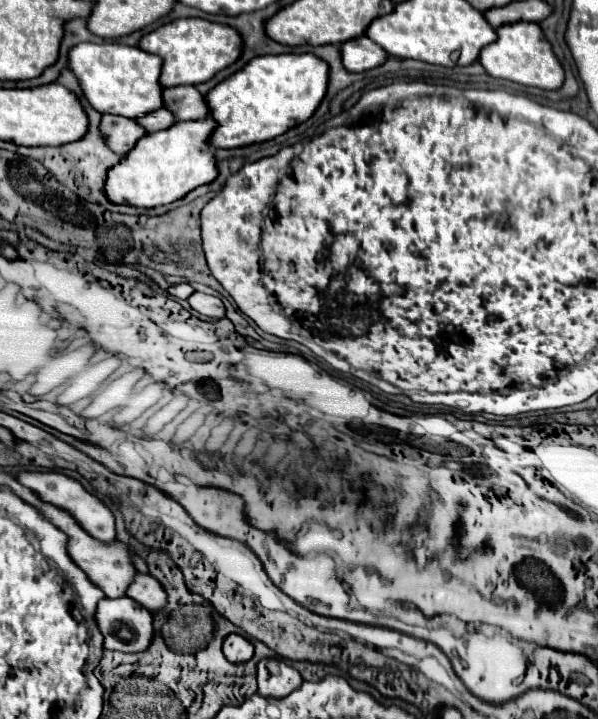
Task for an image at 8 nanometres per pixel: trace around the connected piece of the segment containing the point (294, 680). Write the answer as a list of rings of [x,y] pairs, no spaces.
[[[275,657],[257,663],[257,683],[257,693],[263,697],[287,697],[303,683],[303,677],[295,667]]]

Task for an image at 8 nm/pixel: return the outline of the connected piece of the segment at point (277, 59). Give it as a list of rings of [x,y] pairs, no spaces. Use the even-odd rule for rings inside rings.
[[[311,53],[305,55],[265,55],[259,59],[253,59],[247,63],[241,71],[233,73],[229,79],[221,81],[217,87],[213,87],[205,95],[205,103],[209,105],[209,115],[215,119],[217,127],[213,129],[209,143],[213,147],[223,147],[223,149],[233,149],[233,147],[243,147],[251,143],[261,143],[267,139],[273,139],[287,129],[303,123],[313,115],[317,105],[321,103],[325,89],[327,89],[327,77],[329,77],[329,67],[325,61],[317,59]]]

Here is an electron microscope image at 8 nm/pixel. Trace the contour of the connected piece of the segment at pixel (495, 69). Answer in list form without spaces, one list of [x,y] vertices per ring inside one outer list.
[[[531,21],[505,23],[497,27],[497,39],[489,43],[487,47],[483,47],[483,51],[479,53],[479,63],[491,77],[509,79],[519,85],[529,85],[529,87],[539,87],[539,89],[559,89],[565,79],[563,67],[553,55],[551,45],[545,39],[541,27]]]

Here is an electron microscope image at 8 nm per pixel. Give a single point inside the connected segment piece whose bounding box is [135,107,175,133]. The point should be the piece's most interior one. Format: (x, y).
(161, 119)

